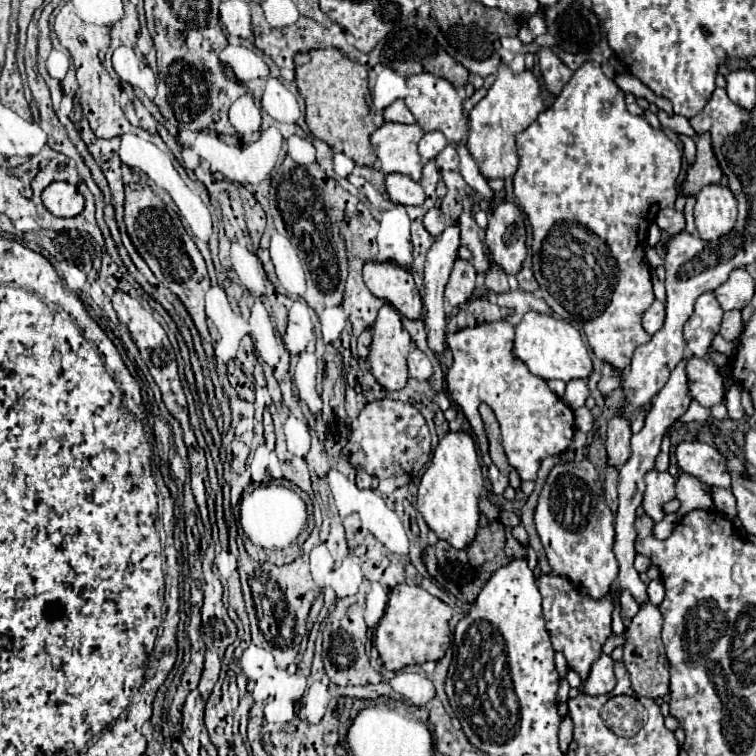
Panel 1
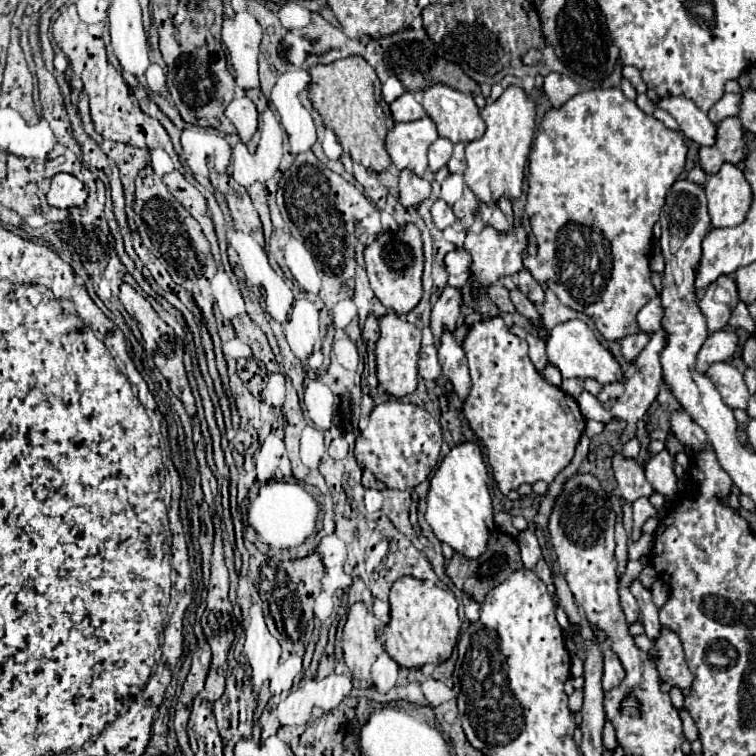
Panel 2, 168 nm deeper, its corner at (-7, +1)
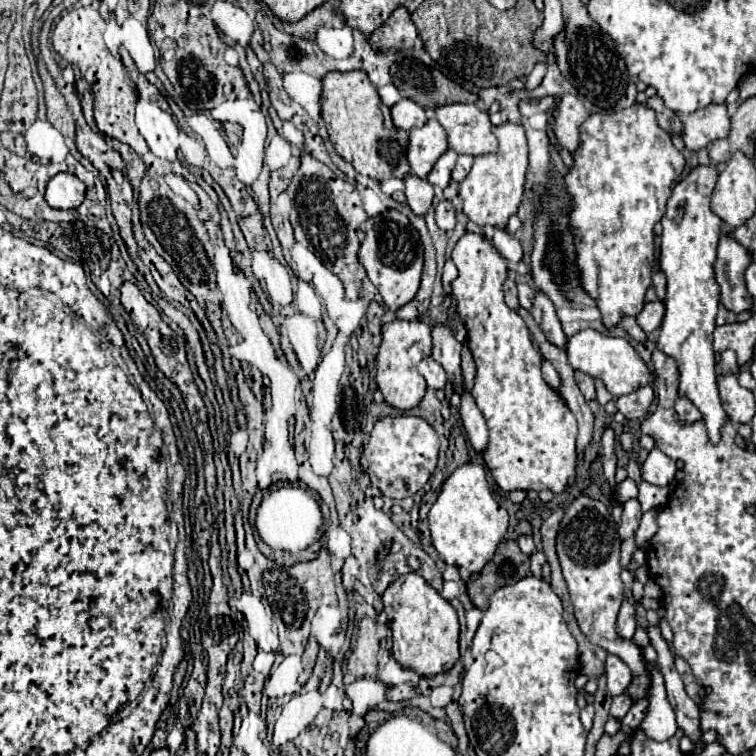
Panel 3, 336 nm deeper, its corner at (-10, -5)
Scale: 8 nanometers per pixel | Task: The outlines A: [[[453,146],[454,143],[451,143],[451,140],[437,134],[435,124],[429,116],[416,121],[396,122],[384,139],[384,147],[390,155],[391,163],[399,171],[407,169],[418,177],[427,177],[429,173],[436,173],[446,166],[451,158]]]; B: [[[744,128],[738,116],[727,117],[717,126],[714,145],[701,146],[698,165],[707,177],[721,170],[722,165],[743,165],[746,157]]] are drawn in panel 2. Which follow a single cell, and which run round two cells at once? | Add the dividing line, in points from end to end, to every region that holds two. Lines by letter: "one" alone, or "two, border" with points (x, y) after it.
A: two, border (439, 137), (427, 149), (429, 172)
B: one

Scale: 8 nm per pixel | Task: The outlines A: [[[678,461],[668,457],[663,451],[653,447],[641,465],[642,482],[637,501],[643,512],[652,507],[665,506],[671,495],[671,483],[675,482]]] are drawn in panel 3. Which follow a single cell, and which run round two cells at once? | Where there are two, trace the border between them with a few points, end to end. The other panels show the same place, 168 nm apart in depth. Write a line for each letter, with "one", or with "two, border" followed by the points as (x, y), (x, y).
A: two, border (642, 480), (659, 486), (669, 486)

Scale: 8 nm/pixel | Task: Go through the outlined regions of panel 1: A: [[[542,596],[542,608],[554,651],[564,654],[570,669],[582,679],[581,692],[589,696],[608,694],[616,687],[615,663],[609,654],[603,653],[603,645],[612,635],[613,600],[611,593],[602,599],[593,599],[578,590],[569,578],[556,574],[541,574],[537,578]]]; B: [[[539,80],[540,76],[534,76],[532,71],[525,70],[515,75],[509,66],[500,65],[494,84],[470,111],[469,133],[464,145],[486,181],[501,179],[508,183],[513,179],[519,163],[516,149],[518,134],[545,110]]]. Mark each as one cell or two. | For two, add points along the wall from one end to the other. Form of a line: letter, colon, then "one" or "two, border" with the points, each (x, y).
A: two, border (603, 653), (591, 664), (587, 678), (582, 682)
B: one

